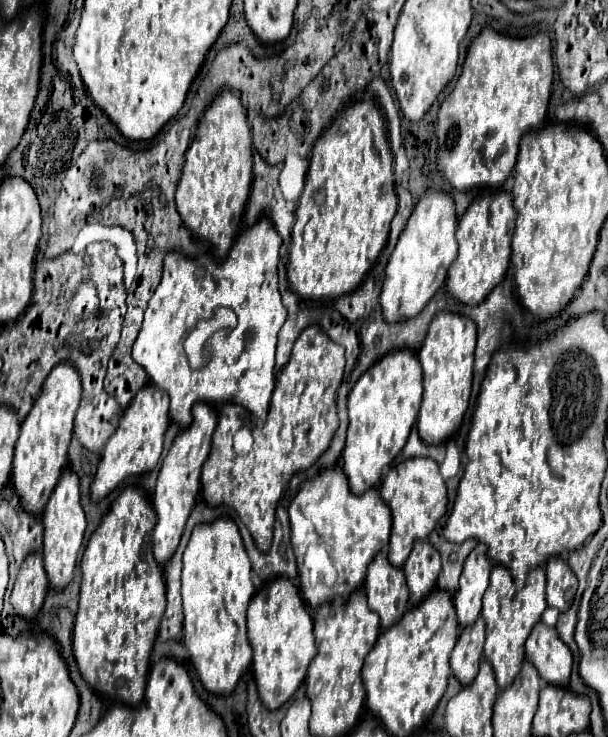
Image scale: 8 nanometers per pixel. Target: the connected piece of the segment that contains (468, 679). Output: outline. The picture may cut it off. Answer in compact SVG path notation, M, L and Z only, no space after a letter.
M479 618L473 626L461 630L457 646L451 654L451 672L461 682L461 686L469 686L479 670L479 662L483 658L485 644L485 622Z

